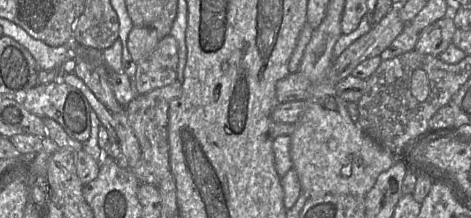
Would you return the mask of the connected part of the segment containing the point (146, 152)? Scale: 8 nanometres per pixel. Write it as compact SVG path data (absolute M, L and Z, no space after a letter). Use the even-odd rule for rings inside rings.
M175 81L149 93L137 95L125 107L128 122L139 142L141 158L132 172L141 184L158 186L169 175L168 110L170 102L181 94L182 83Z

